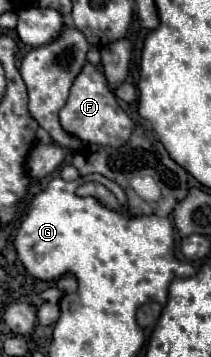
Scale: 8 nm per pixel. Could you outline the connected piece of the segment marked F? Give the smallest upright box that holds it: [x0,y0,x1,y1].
[59,62,135,146]

